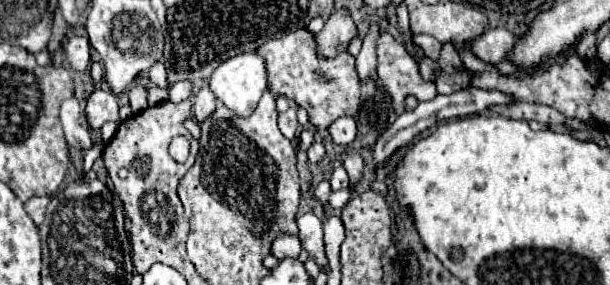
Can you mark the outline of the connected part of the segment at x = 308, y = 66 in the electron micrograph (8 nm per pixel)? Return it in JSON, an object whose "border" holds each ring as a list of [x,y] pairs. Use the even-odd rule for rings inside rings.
{"border":[[[297,28],[287,32],[283,38],[267,40],[257,48],[267,66],[269,88],[277,96],[285,96],[307,110],[309,122],[315,128],[329,128],[341,116],[357,116],[361,104],[359,78],[355,72],[355,58],[349,52],[341,52],[339,58],[321,58],[311,32]],[[317,72],[329,74],[329,82],[323,82]]]}

